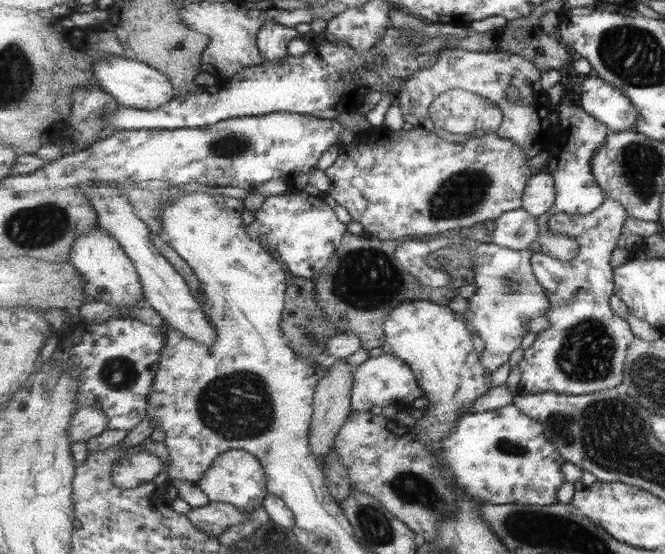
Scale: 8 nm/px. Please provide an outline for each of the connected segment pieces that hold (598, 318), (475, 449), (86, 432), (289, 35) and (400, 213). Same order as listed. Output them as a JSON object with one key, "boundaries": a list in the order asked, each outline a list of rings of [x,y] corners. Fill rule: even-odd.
{"boundaries":[[[[606,195],[604,203],[597,210],[594,210],[589,214],[573,216],[572,214],[559,213],[550,217],[547,230],[549,230],[549,232],[557,233],[558,235],[569,235],[572,239],[575,239],[577,244],[579,244],[579,255],[569,261],[559,261],[559,259],[545,255],[545,253],[535,253],[535,255],[533,255],[533,272],[536,280],[539,281],[541,286],[547,290],[549,302],[551,304],[551,308],[549,308],[549,312],[546,314],[547,318],[549,319],[550,326],[537,334],[535,341],[530,347],[524,350],[523,358],[518,362],[518,365],[523,371],[521,383],[519,384],[520,393],[539,394],[541,392],[555,392],[558,394],[581,396],[589,395],[598,391],[605,391],[605,389],[613,389],[616,387],[620,388],[621,385],[623,385],[625,359],[627,358],[629,347],[638,338],[635,336],[635,334],[633,334],[633,330],[631,330],[629,322],[627,322],[627,320],[625,320],[623,317],[617,316],[617,314],[612,310],[610,298],[612,298],[614,295],[616,287],[614,284],[615,272],[612,266],[612,254],[619,247],[618,240],[625,230],[623,224],[625,224],[625,220],[627,220],[627,216],[629,215],[630,214],[627,212],[627,209],[618,200],[613,200]]],[[[513,402],[492,411],[467,413],[444,438],[442,447],[442,460],[455,474],[457,486],[467,491],[477,504],[538,504],[546,507],[558,502],[557,492],[567,480],[562,467],[566,463],[565,457],[548,439],[545,425],[521,412]]],[[[83,406],[75,412],[70,424],[72,442],[87,441],[103,434],[109,426],[108,416],[96,406]]],[[[267,21],[258,32],[258,48],[266,61],[280,61],[289,56],[288,44],[299,36],[293,27],[279,21]]],[[[384,126],[370,127],[356,133],[352,143],[339,145],[336,160],[325,170],[331,180],[328,194],[345,207],[371,237],[399,240],[451,232],[486,220],[496,221],[506,212],[523,208],[527,183],[535,174],[529,168],[530,158],[526,152],[522,146],[497,134],[497,130],[457,144],[423,128],[392,131]]]]}

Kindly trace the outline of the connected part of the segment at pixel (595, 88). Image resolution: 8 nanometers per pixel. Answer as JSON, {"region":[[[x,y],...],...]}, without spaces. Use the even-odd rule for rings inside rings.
{"region":[[[589,76],[582,82],[581,105],[612,131],[636,130],[638,108],[620,88],[604,78]]]}

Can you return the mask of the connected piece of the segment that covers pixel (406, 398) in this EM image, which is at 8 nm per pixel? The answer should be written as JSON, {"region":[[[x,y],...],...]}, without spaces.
{"region":[[[383,352],[378,357],[369,357],[361,363],[354,372],[355,385],[353,385],[352,410],[365,412],[373,406],[395,406],[401,402],[412,403],[413,400],[424,396],[423,389],[419,387],[412,368],[398,356]]]}

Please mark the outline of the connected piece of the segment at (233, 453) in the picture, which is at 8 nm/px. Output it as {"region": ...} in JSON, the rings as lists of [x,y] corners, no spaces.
{"region":[[[233,449],[220,454],[203,479],[197,482],[212,501],[236,504],[239,508],[253,511],[264,504],[268,491],[268,474],[264,464],[252,452]]]}

